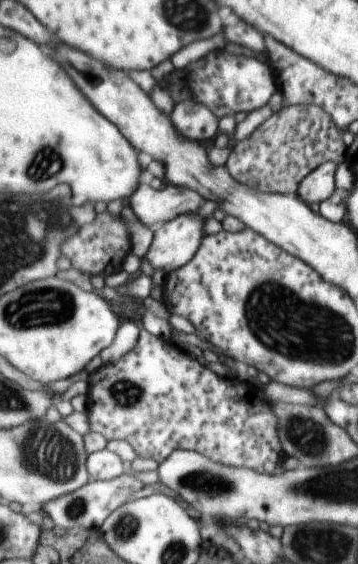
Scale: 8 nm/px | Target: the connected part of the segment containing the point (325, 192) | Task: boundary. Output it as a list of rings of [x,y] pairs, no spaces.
[[[325,161],[320,164],[312,173],[309,173],[297,187],[295,194],[306,204],[321,204],[327,200],[336,189],[334,187],[334,173],[338,165]]]

